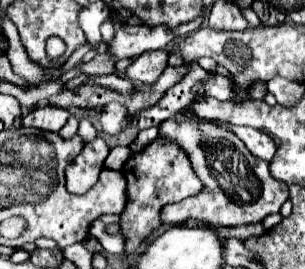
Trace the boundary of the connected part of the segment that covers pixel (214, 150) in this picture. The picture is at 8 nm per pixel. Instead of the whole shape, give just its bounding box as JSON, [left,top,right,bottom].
[159,108,289,228]

